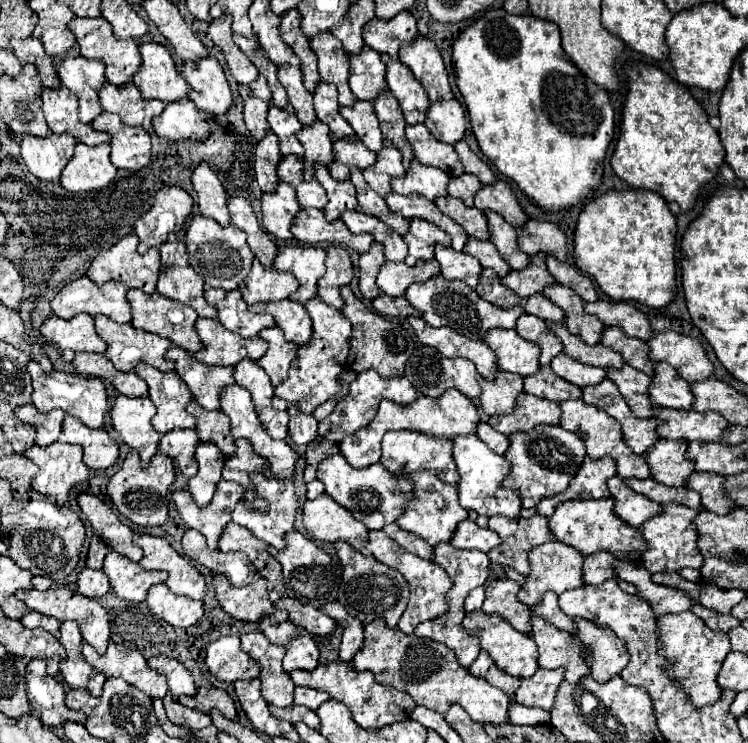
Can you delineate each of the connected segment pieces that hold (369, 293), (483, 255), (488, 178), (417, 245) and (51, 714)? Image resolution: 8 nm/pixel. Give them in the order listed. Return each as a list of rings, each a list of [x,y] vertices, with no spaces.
[[[372,242],[372,248],[364,254],[360,254],[358,260],[358,270],[360,270],[360,292],[364,298],[372,300],[380,294],[378,286],[376,286],[376,274],[380,264],[384,262],[384,254],[382,254],[382,244]]]
[[[468,238],[468,244],[464,246],[464,252],[476,256],[480,260],[480,264],[484,268],[492,268],[496,274],[506,276],[510,272],[510,266],[500,258],[498,250],[494,248],[492,242],[488,240],[476,240],[476,238]]]
[[[466,140],[456,142],[454,148],[456,148],[458,156],[460,156],[460,162],[462,162],[462,166],[464,166],[464,172],[470,172],[470,174],[478,176],[478,178],[482,180],[482,184],[492,184],[492,182],[496,182],[496,176],[494,176],[494,172],[490,170],[490,166],[488,166],[486,162],[482,162],[482,160],[468,148]]]
[[[410,220],[410,232],[404,236],[404,242],[408,244],[408,256],[404,262],[414,266],[418,260],[432,258],[438,242],[450,246],[450,236],[436,228],[436,224],[428,224],[428,220]]]
[[[30,660],[24,678],[26,678],[28,700],[46,726],[60,726],[68,720],[84,724],[86,716],[78,710],[70,710],[64,704],[66,696],[64,686],[46,672],[44,660]]]

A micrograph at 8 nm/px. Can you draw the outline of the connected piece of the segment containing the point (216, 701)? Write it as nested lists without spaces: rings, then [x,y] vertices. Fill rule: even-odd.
[[[198,688],[198,692],[194,696],[180,696],[178,702],[192,710],[204,712],[204,714],[208,714],[212,708],[216,708],[226,718],[236,716],[236,704],[234,704],[232,696],[220,688]]]

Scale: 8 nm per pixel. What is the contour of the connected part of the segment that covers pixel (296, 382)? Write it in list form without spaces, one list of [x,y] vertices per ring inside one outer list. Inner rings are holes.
[[[318,298],[308,300],[304,304],[312,318],[312,338],[306,346],[298,348],[298,358],[290,366],[290,376],[276,386],[274,394],[284,398],[288,404],[298,404],[302,412],[314,412],[314,408],[328,398],[340,400],[348,394],[348,386],[338,384],[338,374],[346,368],[348,358],[348,340],[350,340],[350,322],[340,314],[340,310],[324,304]]]

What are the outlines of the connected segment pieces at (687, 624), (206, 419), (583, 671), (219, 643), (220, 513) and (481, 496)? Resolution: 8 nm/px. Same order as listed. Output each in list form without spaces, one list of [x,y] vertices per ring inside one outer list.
[[[692,612],[666,614],[658,618],[658,648],[664,654],[666,674],[686,692],[694,708],[714,704],[722,696],[722,688],[716,684],[716,676],[722,668],[726,654],[730,652],[730,642],[726,632],[710,630],[698,616]]]
[[[194,400],[188,404],[188,412],[196,416],[196,434],[202,442],[216,444],[224,454],[234,452],[234,438],[230,436],[230,418],[222,410],[204,410]]]
[[[532,616],[532,632],[528,632],[538,646],[538,664],[540,668],[558,668],[564,666],[564,678],[570,684],[576,684],[582,676],[588,676],[588,666],[580,654],[578,644],[570,644],[568,632],[556,630],[550,622],[540,616]]]
[[[222,636],[210,642],[206,648],[206,666],[210,674],[222,682],[256,678],[260,672],[256,660],[240,650],[238,636]]]
[[[220,480],[220,484],[216,486],[216,492],[214,492],[214,498],[204,508],[196,506],[196,502],[192,500],[188,490],[176,490],[172,494],[172,500],[174,500],[176,510],[178,510],[180,518],[184,520],[184,524],[188,528],[198,530],[208,540],[208,548],[216,550],[218,538],[220,538],[222,530],[226,528],[226,524],[230,522],[232,510],[240,502],[242,496],[244,496],[244,488],[240,488],[240,484]]]
[[[476,434],[472,436],[454,436],[454,462],[458,466],[458,492],[460,492],[460,504],[466,510],[476,510],[478,514],[484,516],[494,516],[494,514],[504,514],[508,518],[516,518],[520,512],[520,496],[508,488],[502,488],[500,482],[510,470],[510,464],[494,454],[482,440],[478,440]]]

